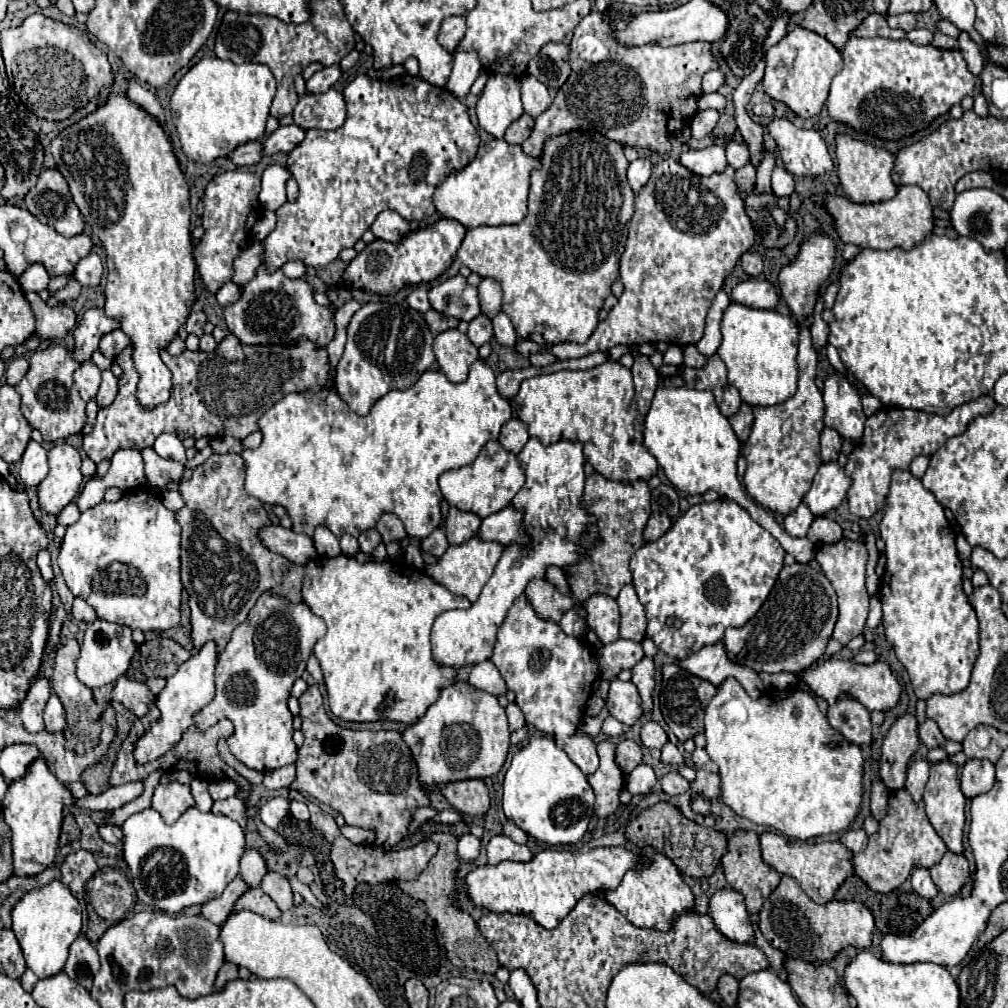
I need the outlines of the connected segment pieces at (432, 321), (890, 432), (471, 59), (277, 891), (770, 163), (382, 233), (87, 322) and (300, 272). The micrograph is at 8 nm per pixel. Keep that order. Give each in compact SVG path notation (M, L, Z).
M435 310L425 312L425 322L427 322L427 326L429 326L429 330L431 330L431 334L433 334L433 336L437 336L437 334L441 334L441 332L449 330L449 328L457 328L457 324L459 324L459 320L457 320L457 318L443 316L443 314L435 312Z
M981 396L977 400L971 400L969 404L961 404L953 408L949 416L937 416L937 414L927 414L927 412L917 412L917 410L903 410L903 408L881 408L873 416L865 420L865 434L863 438L855 444L853 452L847 458L845 464L845 474L851 478L851 486L847 492L847 502L849 502L849 512L857 518L871 518L885 506L885 498L889 492L891 484L891 474L897 468L909 470L909 464L915 456L925 454L933 456L937 448L941 448L949 438L959 436L961 432L967 430L967 426L977 418L977 416L987 416L997 402L993 396Z
M457 52L453 60L453 72L447 82L447 90L463 100L469 94L469 88L475 82L475 78L481 76L481 72L485 72L485 68L475 52Z
M267 872L267 874L263 876L261 890L263 890L265 894L269 894L283 912L293 908L293 892L291 892L289 880L287 880L283 874Z
M767 150L763 160L757 166L757 182L755 182L757 190L755 192L759 192L759 194L771 192L771 172L773 172L773 168L775 168L775 152Z
M383 210L375 218L371 230L373 230L375 238L387 240L387 242L399 242L409 232L409 222L393 210Z
M91 308L87 310L79 324L75 326L73 338L75 338L75 346L73 346L73 360L77 362L85 362L91 358L91 354L97 350L99 338L111 330L115 330L119 324L117 320L105 316L105 312L101 308Z
M301 260L285 262L281 270L283 270L283 274L285 274L287 278L303 278L303 276L305 276L305 272L307 272L307 268L305 268L305 264L303 264Z

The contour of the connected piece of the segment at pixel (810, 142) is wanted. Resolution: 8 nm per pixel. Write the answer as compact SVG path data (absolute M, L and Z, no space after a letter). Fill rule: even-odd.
M787 118L769 124L785 168L797 176L823 176L833 170L833 158L817 130L797 128Z

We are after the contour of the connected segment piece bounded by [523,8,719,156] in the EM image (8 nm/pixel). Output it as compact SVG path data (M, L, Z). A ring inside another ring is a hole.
M607 8L605 12L595 10L579 22L571 40L569 80L559 88L553 104L535 120L531 136L523 142L523 150L529 156L541 156L547 138L589 128L595 128L621 146L667 154L671 152L671 138L699 112L697 100L703 94L701 78L705 72L719 66L711 52L711 44L689 42L669 48L643 44L627 48L615 40L611 28L611 22L623 18L629 18L629 14Z

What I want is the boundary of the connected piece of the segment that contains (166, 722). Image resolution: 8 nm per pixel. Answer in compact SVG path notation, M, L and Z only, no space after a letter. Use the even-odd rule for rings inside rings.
M207 642L201 650L193 652L187 662L179 666L179 670L167 678L165 690L157 696L157 708L161 710L161 720L153 722L149 732L143 734L137 740L135 746L135 760L137 762L151 762L161 758L165 752L169 752L179 740L181 734L193 724L193 714L199 712L203 706L207 706L215 696L215 684L213 684L213 672L217 664L217 644Z

